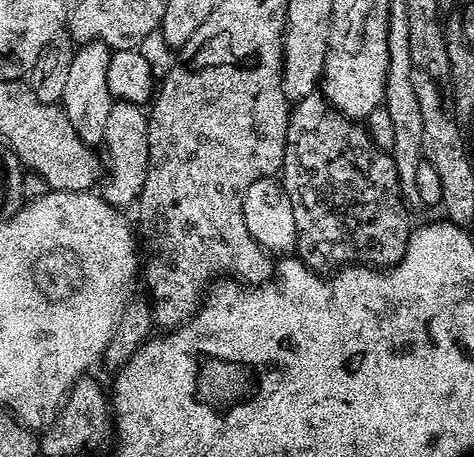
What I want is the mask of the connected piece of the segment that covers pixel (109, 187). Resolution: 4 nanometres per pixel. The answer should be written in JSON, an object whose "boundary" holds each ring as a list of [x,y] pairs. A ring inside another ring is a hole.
{"boundary":[[[113,101],[106,119],[106,132],[102,143],[106,159],[106,173],[102,178],[102,197],[111,206],[125,208],[139,199],[146,184],[148,171],[148,115],[137,103]],[[141,110],[141,111],[140,111]],[[108,157],[108,162],[107,158]]]}

